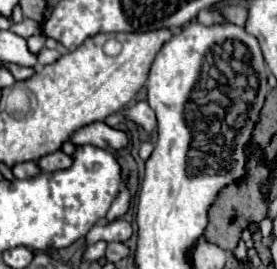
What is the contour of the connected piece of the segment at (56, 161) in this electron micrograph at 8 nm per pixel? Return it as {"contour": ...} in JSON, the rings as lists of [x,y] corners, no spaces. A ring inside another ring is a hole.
{"contour":[[[54,151],[54,153],[48,153],[44,157],[40,157],[36,161],[36,165],[42,169],[42,171],[58,171],[58,169],[66,169],[70,167],[72,163],[72,157],[62,153],[62,151]]]}

